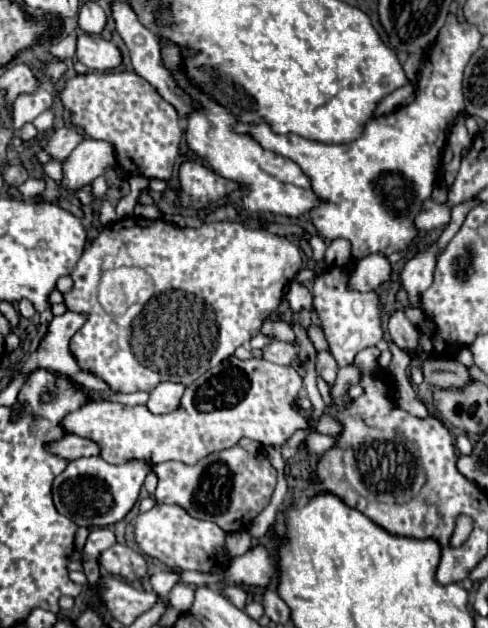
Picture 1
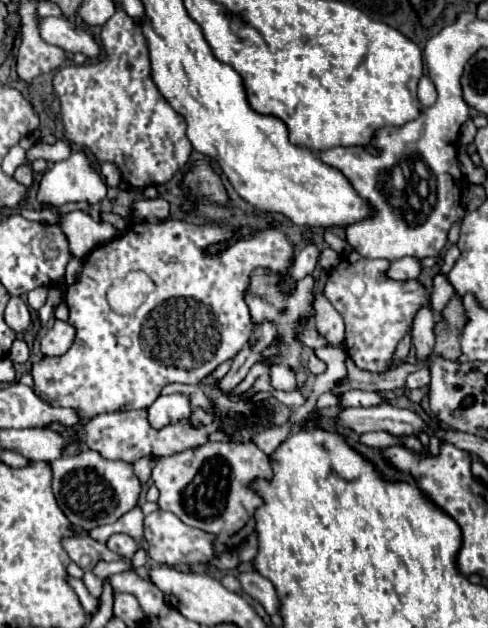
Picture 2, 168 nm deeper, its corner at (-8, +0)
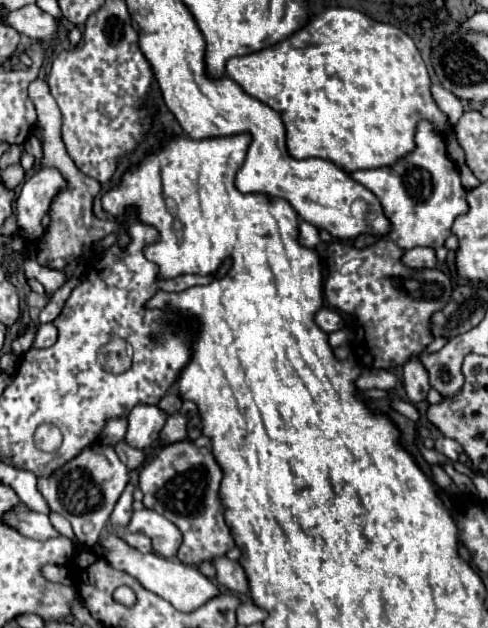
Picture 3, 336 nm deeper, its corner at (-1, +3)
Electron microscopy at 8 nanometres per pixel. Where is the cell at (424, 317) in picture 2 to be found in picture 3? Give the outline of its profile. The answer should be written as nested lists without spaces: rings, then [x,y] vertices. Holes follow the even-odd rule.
[[[413,355],[405,365],[403,365],[403,383],[405,383],[405,391],[407,397],[417,403],[423,401],[427,397],[429,391],[429,375],[425,365],[421,363],[419,355]]]

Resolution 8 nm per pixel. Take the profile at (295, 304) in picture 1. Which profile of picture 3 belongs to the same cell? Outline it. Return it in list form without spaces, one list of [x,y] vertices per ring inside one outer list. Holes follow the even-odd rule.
[[[321,307],[315,315],[315,323],[325,331],[325,333],[331,333],[331,331],[337,331],[341,329],[345,323],[343,319],[339,321],[339,313],[335,309],[329,309],[329,307]],[[341,323],[341,325],[339,325]]]

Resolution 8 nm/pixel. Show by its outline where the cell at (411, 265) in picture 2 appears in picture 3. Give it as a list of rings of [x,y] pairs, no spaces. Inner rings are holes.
[[[413,247],[403,253],[401,263],[411,269],[429,269],[435,267],[435,249],[429,247]]]

